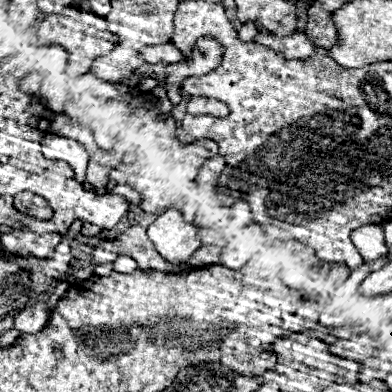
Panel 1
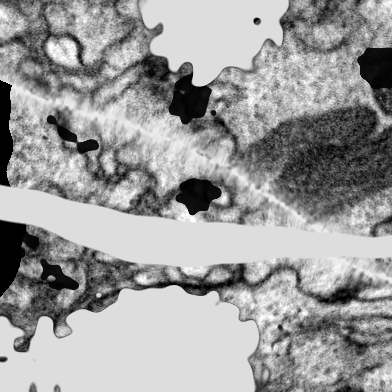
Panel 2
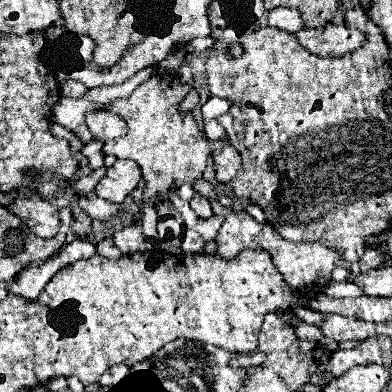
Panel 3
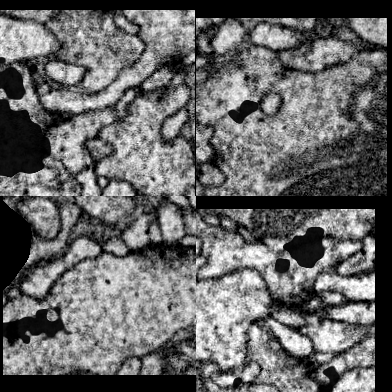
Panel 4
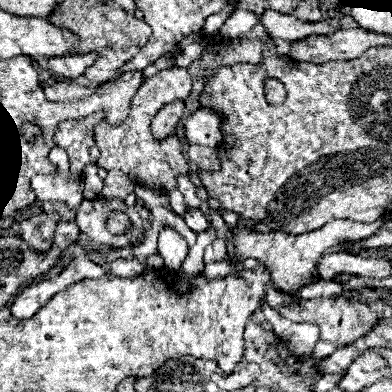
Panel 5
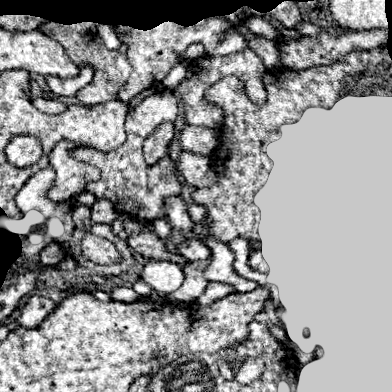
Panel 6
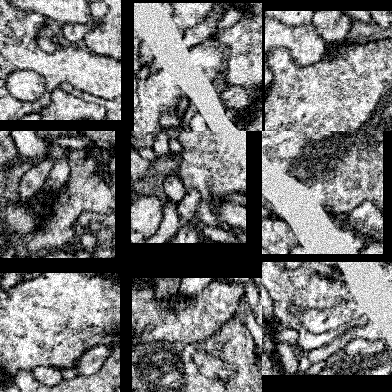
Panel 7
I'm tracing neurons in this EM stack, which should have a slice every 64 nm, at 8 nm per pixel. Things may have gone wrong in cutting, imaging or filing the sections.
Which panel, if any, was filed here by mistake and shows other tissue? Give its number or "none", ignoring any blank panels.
none

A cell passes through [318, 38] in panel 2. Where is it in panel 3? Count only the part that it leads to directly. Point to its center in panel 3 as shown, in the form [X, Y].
[337, 41]

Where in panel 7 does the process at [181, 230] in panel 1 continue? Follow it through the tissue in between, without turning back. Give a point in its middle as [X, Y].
[146, 214]

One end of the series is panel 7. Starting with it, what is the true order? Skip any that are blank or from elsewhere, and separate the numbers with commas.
7, 6, 5, 4, 3, 2, 1

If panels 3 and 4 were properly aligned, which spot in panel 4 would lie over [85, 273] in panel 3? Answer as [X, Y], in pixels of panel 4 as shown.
[90, 271]

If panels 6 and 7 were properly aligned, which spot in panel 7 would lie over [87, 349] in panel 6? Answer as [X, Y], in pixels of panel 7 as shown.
[51, 323]

